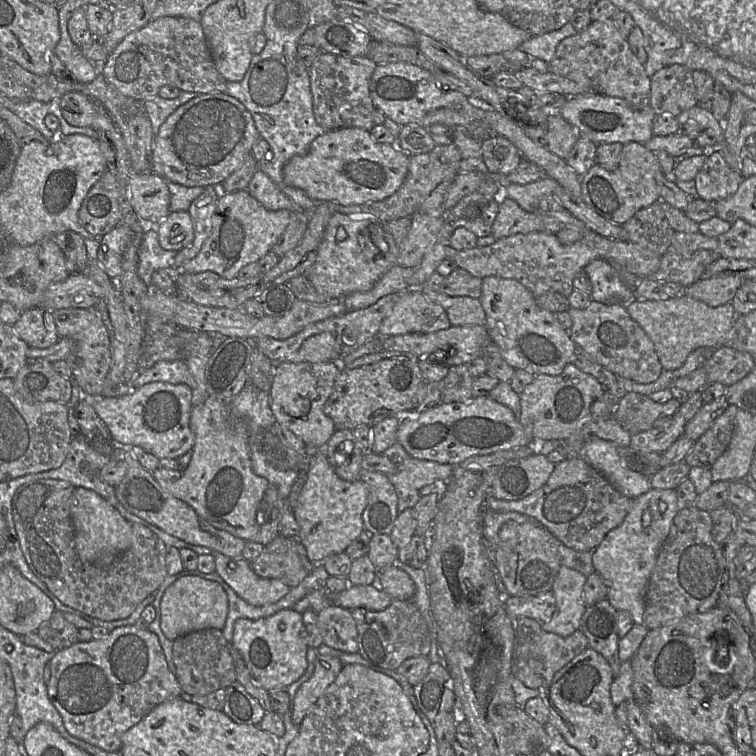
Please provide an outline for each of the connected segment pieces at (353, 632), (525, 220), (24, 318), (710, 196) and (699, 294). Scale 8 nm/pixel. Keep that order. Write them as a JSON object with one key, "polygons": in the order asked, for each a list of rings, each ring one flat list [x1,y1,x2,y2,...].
{"polygons":[[[330,605,317,613,323,643,346,653,358,653,358,631,351,610]],[[500,196,498,202,499,211,491,231,496,240,519,233,526,234,541,230,543,214,539,210,528,212,507,196]],[[38,307,23,311,12,328,29,347,48,348,59,339,51,312]],[[712,149,694,178,697,196,716,202,734,194,744,177,733,170,719,149]],[[738,275,702,277,684,289,684,294,717,307,731,303,738,289,747,280]]]}

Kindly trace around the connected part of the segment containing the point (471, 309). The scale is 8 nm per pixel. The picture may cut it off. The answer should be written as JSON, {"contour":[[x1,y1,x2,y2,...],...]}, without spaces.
{"contour":[[424,285,420,289,429,300,444,308,451,325,485,325,486,315,479,299,468,296,448,296,427,289]]}

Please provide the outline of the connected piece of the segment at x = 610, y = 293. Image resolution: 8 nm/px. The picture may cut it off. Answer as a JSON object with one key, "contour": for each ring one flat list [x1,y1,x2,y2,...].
{"contour":[[594,259,583,271,592,284,592,300,604,304,627,304,634,299,633,289,621,281,614,264,603,259]]}

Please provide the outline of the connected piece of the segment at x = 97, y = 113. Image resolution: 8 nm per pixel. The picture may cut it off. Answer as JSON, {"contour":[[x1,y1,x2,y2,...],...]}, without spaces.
{"contour":[[68,92,60,98,60,109,66,121,76,127,95,130,113,128,108,111,97,101,79,92]]}

